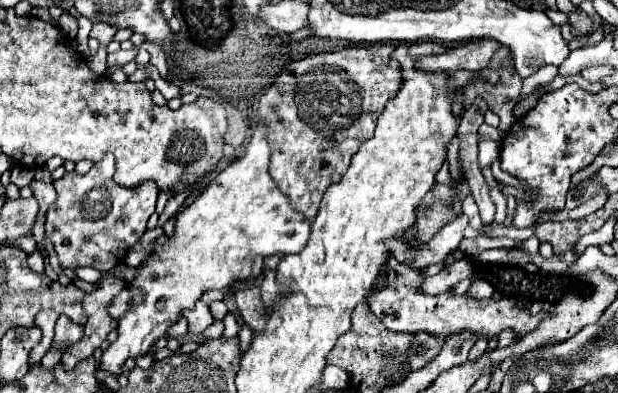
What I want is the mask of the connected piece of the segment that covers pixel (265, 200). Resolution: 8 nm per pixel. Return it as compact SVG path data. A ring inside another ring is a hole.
M258 121L254 125L252 139L246 145L246 153L240 159L232 161L224 171L220 171L218 177L178 213L176 233L172 237L158 237L154 253L146 259L146 265L132 279L132 309L118 321L118 339L110 343L110 347L102 353L100 367L104 371L118 375L128 357L146 355L148 347L166 333L166 329L176 321L178 313L190 309L202 297L202 293L210 289L228 289L232 281L248 279L252 273L254 257L268 257L276 253L288 255L300 253L304 249L304 245L308 243L308 219L300 211L292 209L292 203L288 201L288 197L284 197L284 193L280 193L280 189L276 189L276 183L268 173L270 145L266 139L266 131L268 125L264 125L264 121ZM160 299L166 301L162 311L156 309L156 301Z

